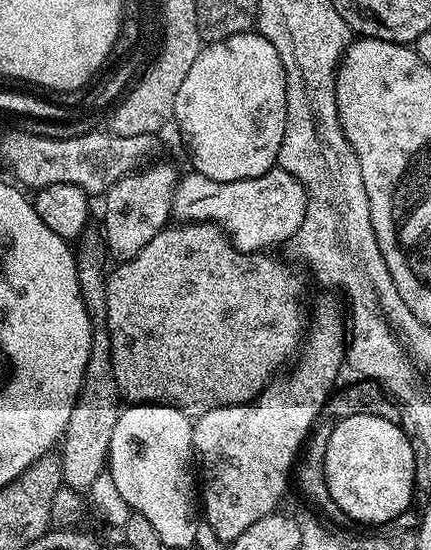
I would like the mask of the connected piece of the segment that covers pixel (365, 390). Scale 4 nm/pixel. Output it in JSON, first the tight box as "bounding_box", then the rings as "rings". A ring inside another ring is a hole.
{"bounding_box":[295,380,402,527],"rings":[[[361,380],[351,386],[336,389],[333,394],[336,410],[333,417],[329,414],[322,415],[313,425],[306,444],[304,445],[302,456],[298,461],[295,470],[295,485],[301,490],[302,494],[333,522],[336,527],[346,525],[348,518],[340,509],[337,508],[336,501],[329,495],[327,477],[324,474],[325,453],[329,444],[329,439],[333,434],[336,419],[347,418],[351,414],[377,415],[390,422],[399,422],[402,419],[400,407],[386,394],[386,391],[378,383]]]}

